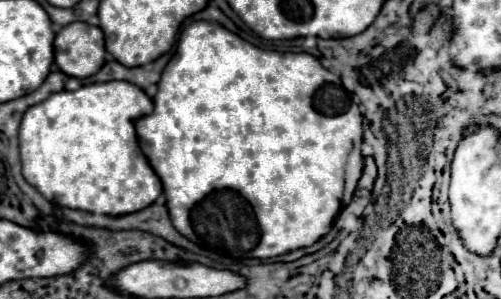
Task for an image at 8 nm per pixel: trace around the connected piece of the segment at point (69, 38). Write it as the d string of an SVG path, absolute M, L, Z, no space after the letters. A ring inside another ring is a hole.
M81 21L65 25L57 33L53 47L57 67L69 77L91 77L101 69L105 61L103 31Z

